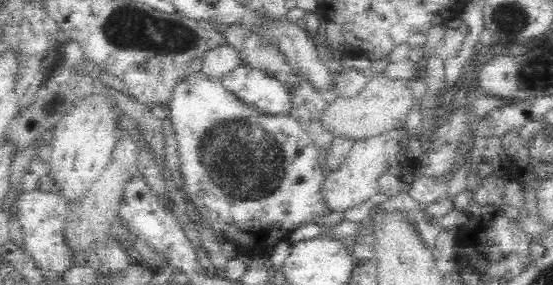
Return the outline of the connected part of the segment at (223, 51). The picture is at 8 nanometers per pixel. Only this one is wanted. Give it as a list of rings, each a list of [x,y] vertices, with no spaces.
[[[228,44],[207,53],[203,59],[202,73],[210,80],[222,80],[227,73],[244,65],[241,55]]]

